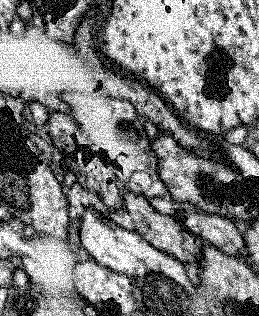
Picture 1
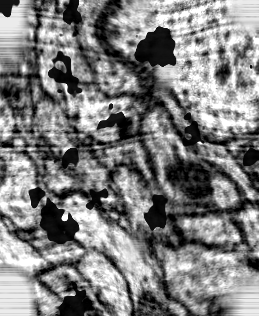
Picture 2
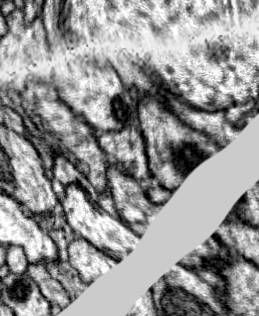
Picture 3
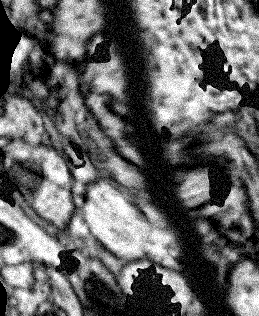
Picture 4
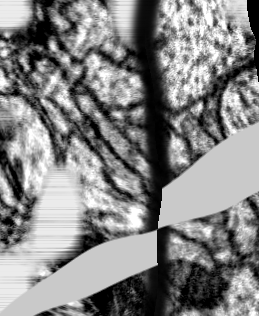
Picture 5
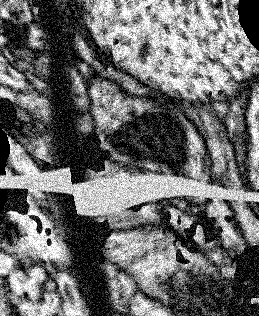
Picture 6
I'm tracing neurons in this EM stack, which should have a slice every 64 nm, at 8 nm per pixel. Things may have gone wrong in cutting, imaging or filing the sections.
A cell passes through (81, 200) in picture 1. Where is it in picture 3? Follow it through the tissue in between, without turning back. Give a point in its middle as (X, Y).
(64, 171)

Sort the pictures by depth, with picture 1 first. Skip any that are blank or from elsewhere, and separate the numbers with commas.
1, 3, 2, 4, 6, 5

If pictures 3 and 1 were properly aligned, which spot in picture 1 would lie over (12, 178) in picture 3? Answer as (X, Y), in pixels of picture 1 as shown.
(24, 197)

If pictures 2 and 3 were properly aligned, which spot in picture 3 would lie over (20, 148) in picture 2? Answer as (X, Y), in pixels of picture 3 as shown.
(8, 121)

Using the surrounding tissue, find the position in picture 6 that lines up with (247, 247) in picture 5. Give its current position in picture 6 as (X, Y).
(235, 243)

